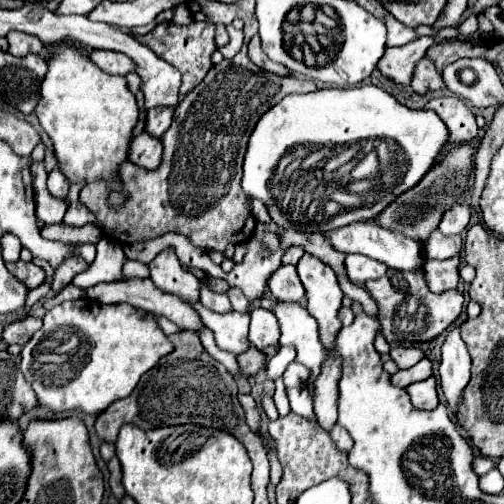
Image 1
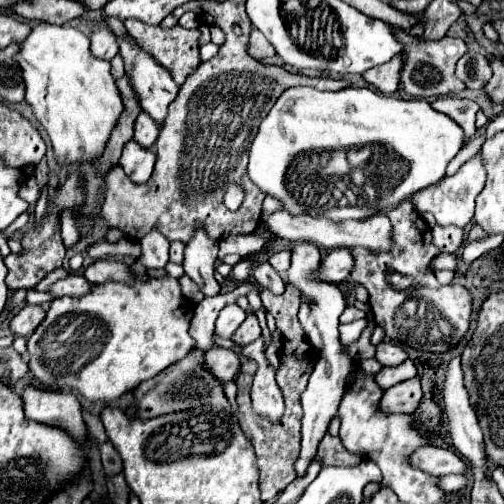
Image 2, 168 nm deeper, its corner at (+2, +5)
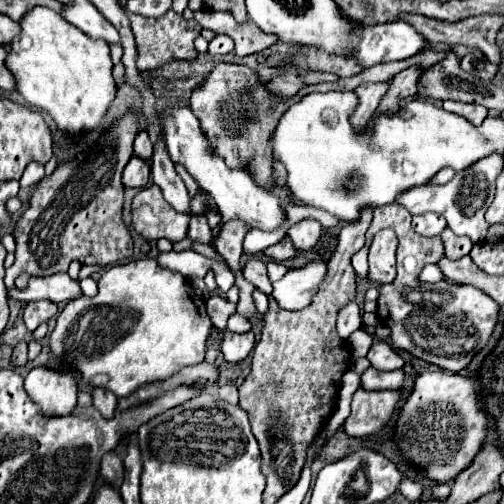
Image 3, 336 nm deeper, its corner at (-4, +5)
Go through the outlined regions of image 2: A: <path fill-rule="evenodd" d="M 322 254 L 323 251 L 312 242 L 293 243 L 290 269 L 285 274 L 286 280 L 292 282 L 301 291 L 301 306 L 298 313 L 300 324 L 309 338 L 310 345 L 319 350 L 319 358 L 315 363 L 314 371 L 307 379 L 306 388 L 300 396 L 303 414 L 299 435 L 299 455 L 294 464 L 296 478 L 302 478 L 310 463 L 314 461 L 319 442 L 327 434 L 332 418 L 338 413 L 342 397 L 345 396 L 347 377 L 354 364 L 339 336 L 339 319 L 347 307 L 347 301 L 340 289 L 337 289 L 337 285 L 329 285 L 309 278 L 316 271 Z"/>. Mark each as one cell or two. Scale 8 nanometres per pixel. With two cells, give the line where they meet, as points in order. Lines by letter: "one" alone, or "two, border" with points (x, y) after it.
A: one

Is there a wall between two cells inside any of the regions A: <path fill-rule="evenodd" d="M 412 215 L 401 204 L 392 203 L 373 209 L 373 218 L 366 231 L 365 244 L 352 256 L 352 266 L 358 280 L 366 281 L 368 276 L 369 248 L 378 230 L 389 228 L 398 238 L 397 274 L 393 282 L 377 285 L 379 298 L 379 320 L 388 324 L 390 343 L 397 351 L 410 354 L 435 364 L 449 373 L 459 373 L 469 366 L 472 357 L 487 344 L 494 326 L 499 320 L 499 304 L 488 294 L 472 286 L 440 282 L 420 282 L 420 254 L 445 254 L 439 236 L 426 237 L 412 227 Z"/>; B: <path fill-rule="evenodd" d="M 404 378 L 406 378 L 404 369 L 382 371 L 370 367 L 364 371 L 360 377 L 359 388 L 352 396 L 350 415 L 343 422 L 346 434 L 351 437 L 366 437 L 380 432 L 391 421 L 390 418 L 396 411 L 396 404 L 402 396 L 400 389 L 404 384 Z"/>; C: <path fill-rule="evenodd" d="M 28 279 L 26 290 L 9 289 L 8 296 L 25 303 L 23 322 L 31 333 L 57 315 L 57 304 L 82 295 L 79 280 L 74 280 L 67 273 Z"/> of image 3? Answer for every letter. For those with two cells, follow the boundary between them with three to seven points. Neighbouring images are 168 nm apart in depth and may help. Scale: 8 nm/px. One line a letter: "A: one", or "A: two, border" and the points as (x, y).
A: one
B: two, border (359, 387), (369, 390), (399, 389)
C: two, border (25, 303), (46, 298), (56, 304)

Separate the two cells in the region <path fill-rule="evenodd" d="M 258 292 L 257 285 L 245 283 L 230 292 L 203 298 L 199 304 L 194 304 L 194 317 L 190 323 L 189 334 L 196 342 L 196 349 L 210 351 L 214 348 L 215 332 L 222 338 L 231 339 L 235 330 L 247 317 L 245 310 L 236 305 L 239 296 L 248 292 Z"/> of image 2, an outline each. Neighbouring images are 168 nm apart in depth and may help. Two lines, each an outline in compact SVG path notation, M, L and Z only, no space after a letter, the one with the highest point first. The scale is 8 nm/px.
M245 283L230 292L203 298L199 304L194 304L194 317L190 323L189 334L196 342L196 349L210 351L214 348L213 335L216 332L217 318L220 310L228 304L236 302L239 296L246 296L248 292L258 292L257 285Z
M236 303L228 304L220 310L216 323L216 332L219 336L231 339L235 330L240 327L247 317L245 310L242 310Z

